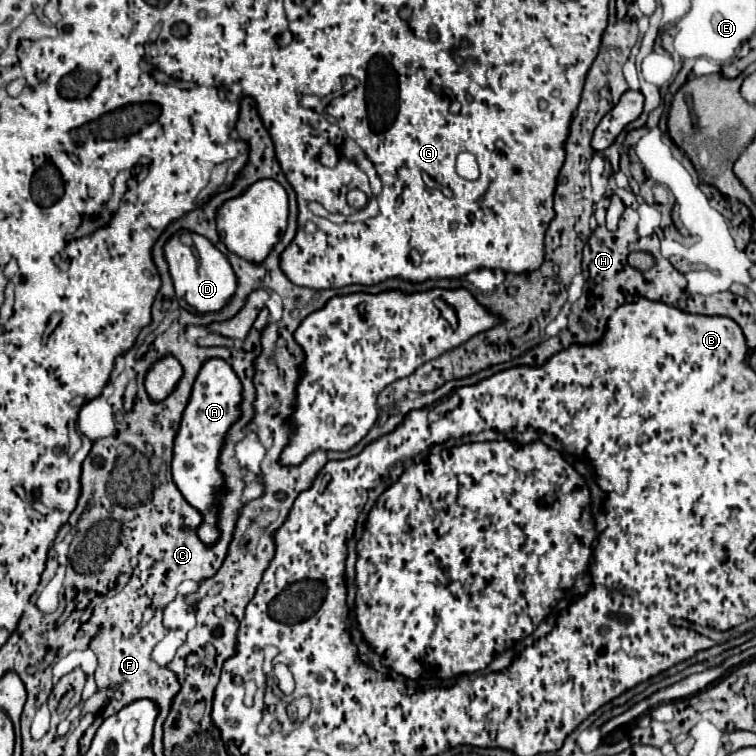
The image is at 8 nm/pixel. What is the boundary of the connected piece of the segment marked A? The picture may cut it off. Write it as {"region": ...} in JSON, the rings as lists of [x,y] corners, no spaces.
{"region":[[[207,360],[195,380],[191,400],[183,412],[181,428],[175,438],[173,448],[173,480],[181,490],[183,498],[201,514],[203,522],[197,528],[197,538],[205,546],[213,546],[219,542],[219,512],[221,500],[219,492],[225,492],[225,476],[219,470],[219,454],[225,444],[227,430],[241,418],[241,380],[233,372],[233,368],[223,360]]]}

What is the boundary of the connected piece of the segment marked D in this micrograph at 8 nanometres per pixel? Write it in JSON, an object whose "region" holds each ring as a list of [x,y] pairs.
{"region":[[[191,234],[191,238],[193,238],[193,244],[199,250],[200,260],[196,263],[191,248],[185,246],[177,236],[173,236],[165,244],[165,258],[169,262],[169,270],[171,270],[171,278],[173,278],[173,284],[175,284],[177,300],[179,300],[181,308],[195,310],[197,314],[219,312],[223,306],[227,306],[227,302],[235,294],[237,276],[235,276],[229,260],[225,258],[225,254],[221,254],[207,238],[203,238],[199,234]]]}

